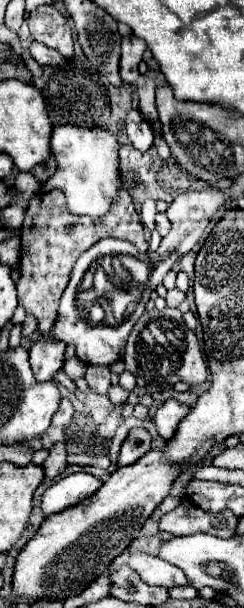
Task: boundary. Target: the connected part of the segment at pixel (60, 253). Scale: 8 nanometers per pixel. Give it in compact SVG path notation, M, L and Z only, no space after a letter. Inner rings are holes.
M51 190L45 194L35 194L27 200L25 208L25 220L19 230L21 234L21 260L19 260L19 272L21 278L17 282L19 292L19 304L25 308L27 314L33 314L37 318L37 332L49 334L59 308L59 298L63 290L69 284L71 268L75 260L89 250L99 240L111 236L119 240L127 240L135 244L141 252L149 250L149 244L143 234L143 224L139 214L135 212L131 198L125 190L121 190L119 200L113 204L113 208L103 218L89 218L89 216L73 216L65 208L65 196L59 190Z

